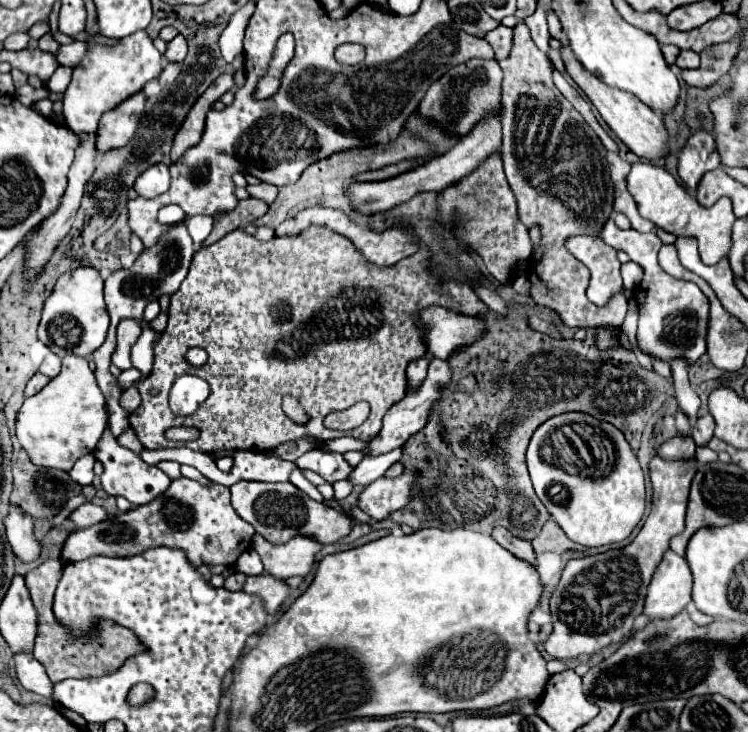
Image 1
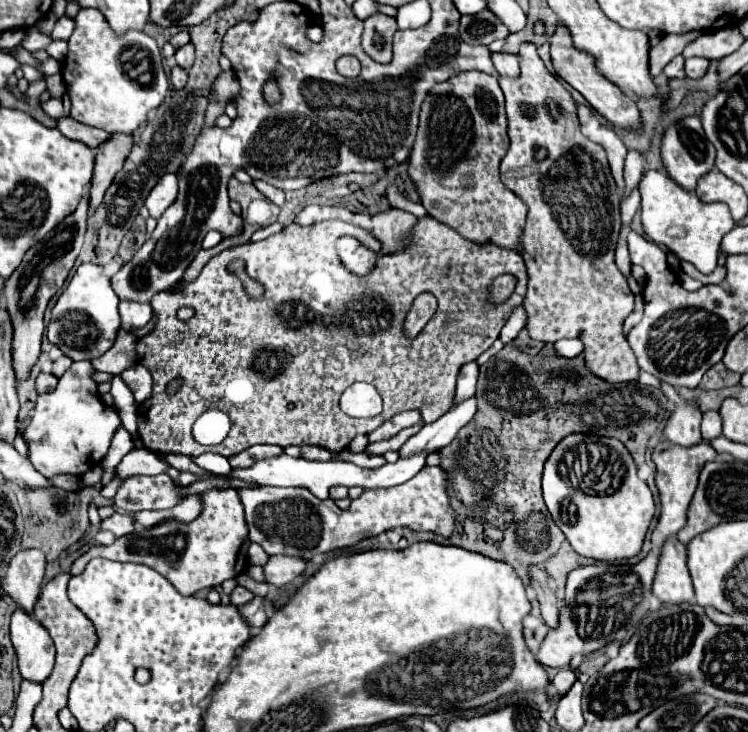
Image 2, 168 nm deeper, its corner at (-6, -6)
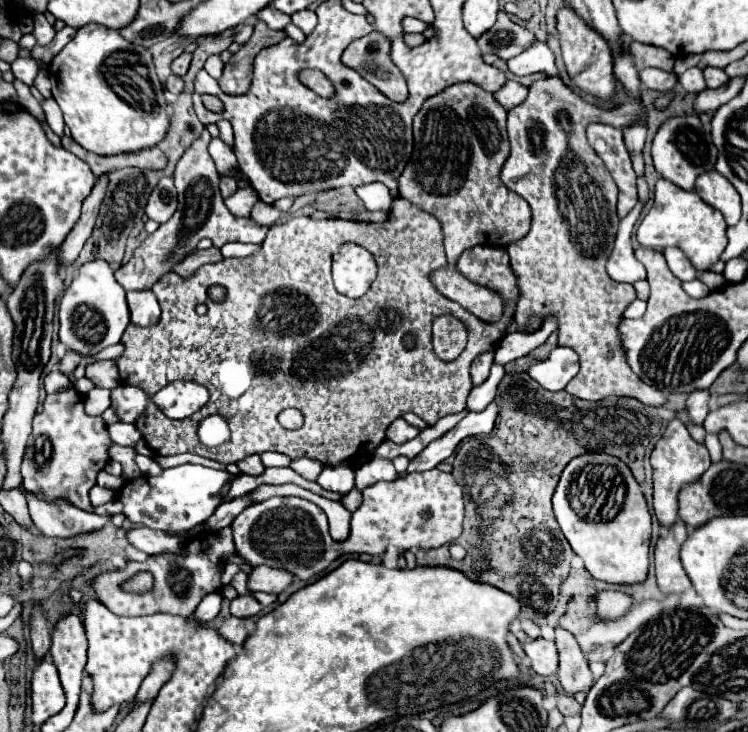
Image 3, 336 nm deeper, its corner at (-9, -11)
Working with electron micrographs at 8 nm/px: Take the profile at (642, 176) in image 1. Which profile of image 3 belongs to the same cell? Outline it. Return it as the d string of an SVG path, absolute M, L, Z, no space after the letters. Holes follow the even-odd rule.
M659 179L655 185L655 203L637 227L637 241L641 247L649 247L657 251L669 245L681 247L699 271L707 271L707 267L719 261L723 249L727 247L725 229L727 223L721 211L709 207L705 201L701 201L697 193L681 191L675 183L667 179Z

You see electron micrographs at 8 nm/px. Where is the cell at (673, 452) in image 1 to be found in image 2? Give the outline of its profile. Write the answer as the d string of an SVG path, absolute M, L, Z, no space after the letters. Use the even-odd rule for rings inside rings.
M663 382L661 388L667 399L676 404L676 410L672 412L664 428L664 440L678 446L686 446L686 448L700 444L702 442L702 436L700 436L702 412L698 410L698 406L682 400L670 384Z

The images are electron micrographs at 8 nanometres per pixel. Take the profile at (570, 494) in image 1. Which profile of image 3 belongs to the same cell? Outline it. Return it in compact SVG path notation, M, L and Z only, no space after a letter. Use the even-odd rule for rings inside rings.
M589 453L583 457L577 457L575 461L569 463L569 467L565 467L561 481L557 485L557 491L553 495L553 511L557 517L557 523L561 525L561 531L565 535L565 539L569 541L571 549L583 559L585 569L599 581L611 583L611 585L633 585L633 583L643 583L647 579L649 573L649 539L651 539L651 513L647 509L645 497L639 489L639 483L633 479L629 467L625 467L625 463L621 463L621 459L605 455L605 453ZM587 465L599 467L599 465L611 465L617 469L617 473L621 475L623 483L625 483L625 503L621 507L621 511L617 513L617 517L613 521L587 521L581 519L569 505L567 499L567 489L575 477L575 473L579 473L581 469L585 469Z

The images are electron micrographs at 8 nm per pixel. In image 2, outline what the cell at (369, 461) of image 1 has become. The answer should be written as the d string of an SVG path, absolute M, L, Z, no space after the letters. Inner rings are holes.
M468 398L462 404L450 408L444 416L440 416L434 424L424 424L418 434L414 434L400 450L400 458L410 458L418 452L438 452L448 446L458 430L472 420L476 414L476 398Z

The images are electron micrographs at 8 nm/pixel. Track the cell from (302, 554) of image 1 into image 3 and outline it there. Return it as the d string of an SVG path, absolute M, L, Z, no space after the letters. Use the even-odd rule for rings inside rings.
M255 567L247 579L247 589L251 593L263 591L263 593L275 593L279 595L281 591L285 591L293 581L293 575L289 575L287 571L277 571L277 569L269 569L269 567Z

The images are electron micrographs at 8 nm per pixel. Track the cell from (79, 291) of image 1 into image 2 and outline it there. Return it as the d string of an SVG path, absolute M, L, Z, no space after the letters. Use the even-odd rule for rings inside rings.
M98 264L78 266L76 274L70 278L70 284L62 290L56 306L52 308L48 340L56 344L74 362L94 360L102 356L114 344L116 332L120 328L118 302L120 300L114 294L110 280L104 276L102 266Z

